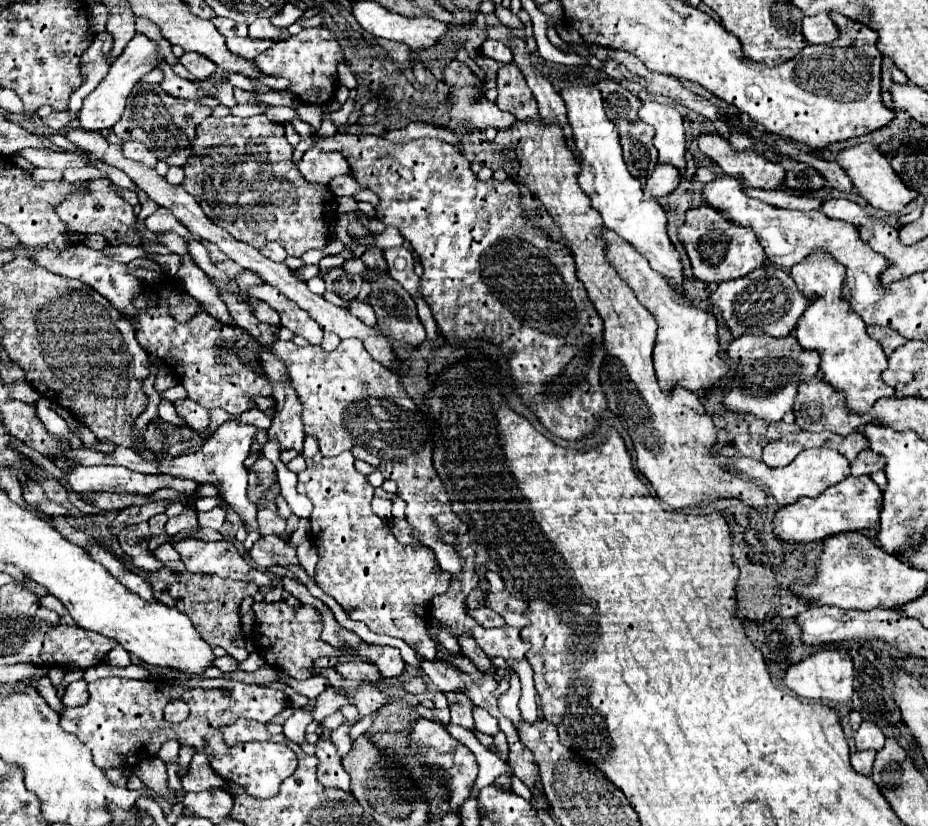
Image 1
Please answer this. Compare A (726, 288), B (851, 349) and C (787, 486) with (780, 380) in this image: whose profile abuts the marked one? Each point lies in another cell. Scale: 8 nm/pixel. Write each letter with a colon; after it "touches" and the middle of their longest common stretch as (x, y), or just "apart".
A: touches (764, 334)
B: touches (809, 349)
C: apart

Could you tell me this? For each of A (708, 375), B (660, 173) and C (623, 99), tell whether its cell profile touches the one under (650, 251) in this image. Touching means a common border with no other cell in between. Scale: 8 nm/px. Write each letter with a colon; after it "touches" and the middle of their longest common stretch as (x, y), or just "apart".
A: touches (644, 258)
B: touches (644, 197)
C: touches (617, 132)

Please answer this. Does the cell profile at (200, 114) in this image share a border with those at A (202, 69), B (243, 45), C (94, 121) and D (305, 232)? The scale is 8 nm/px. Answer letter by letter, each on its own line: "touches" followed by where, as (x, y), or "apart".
A: apart
B: apart
C: touches (125, 105)
D: touches (194, 138)

